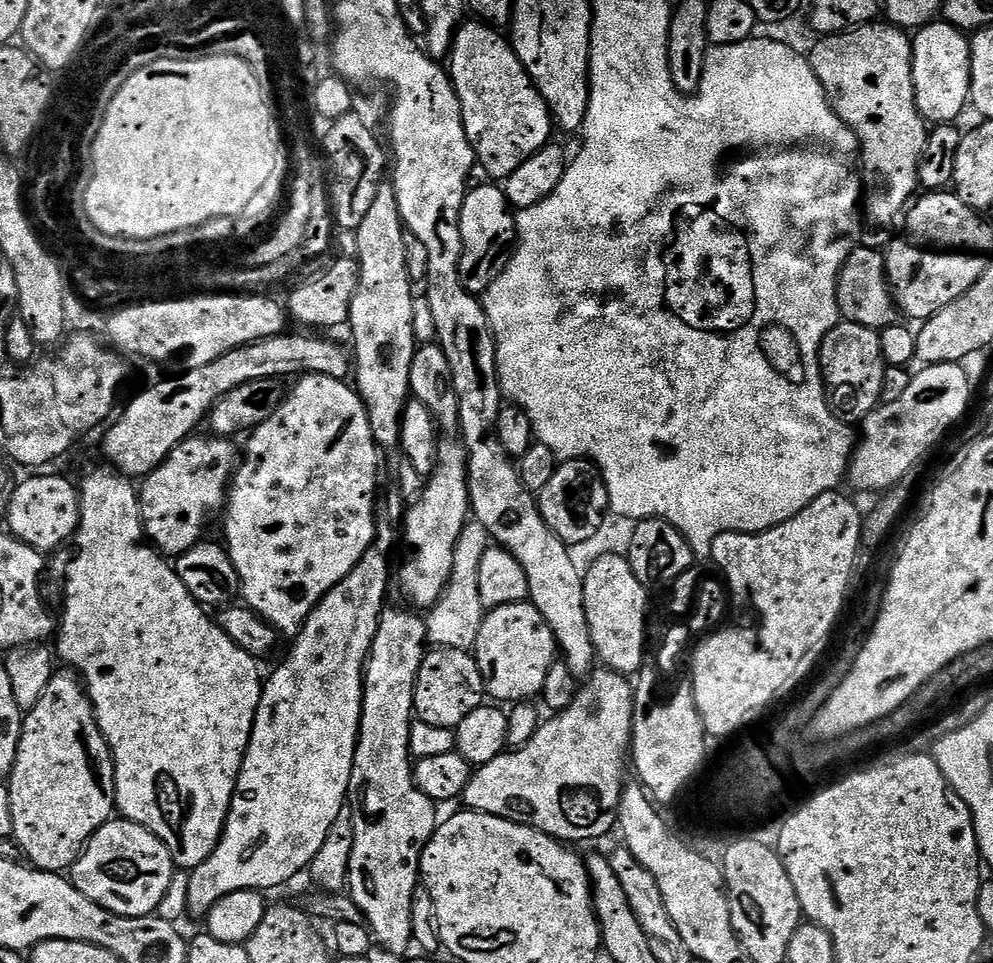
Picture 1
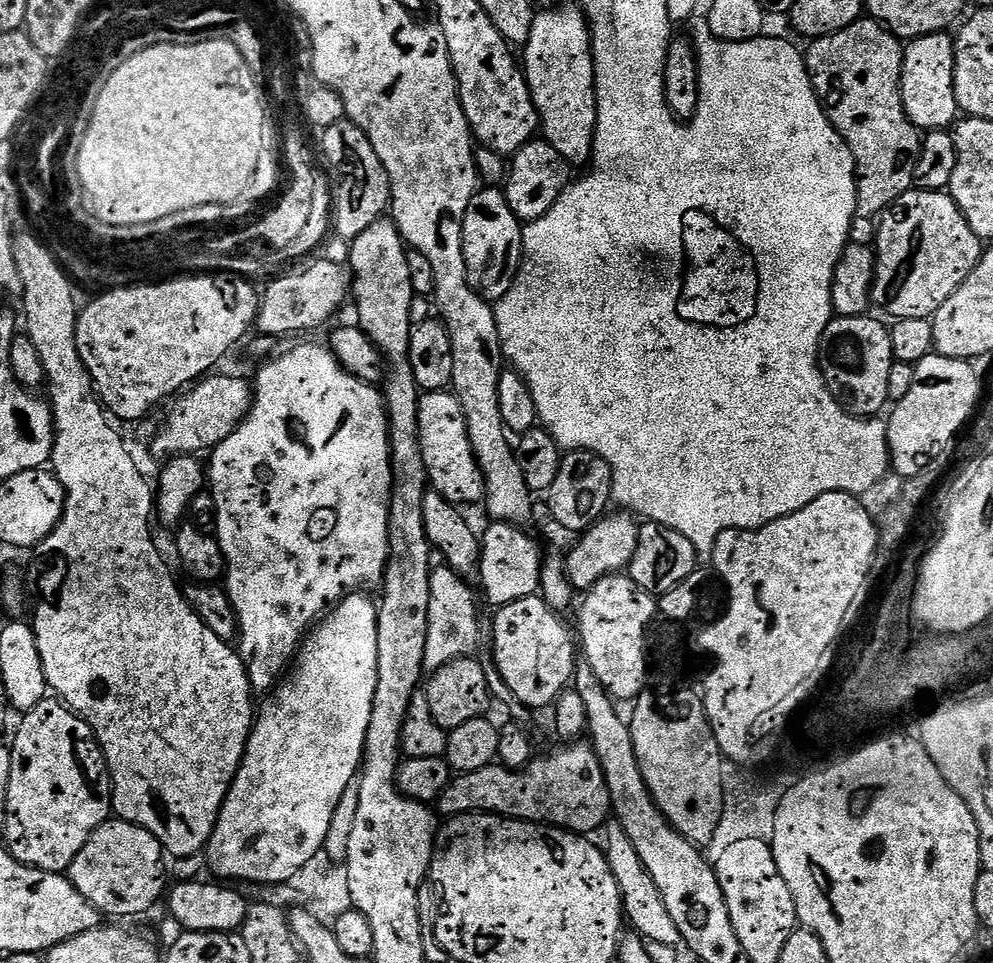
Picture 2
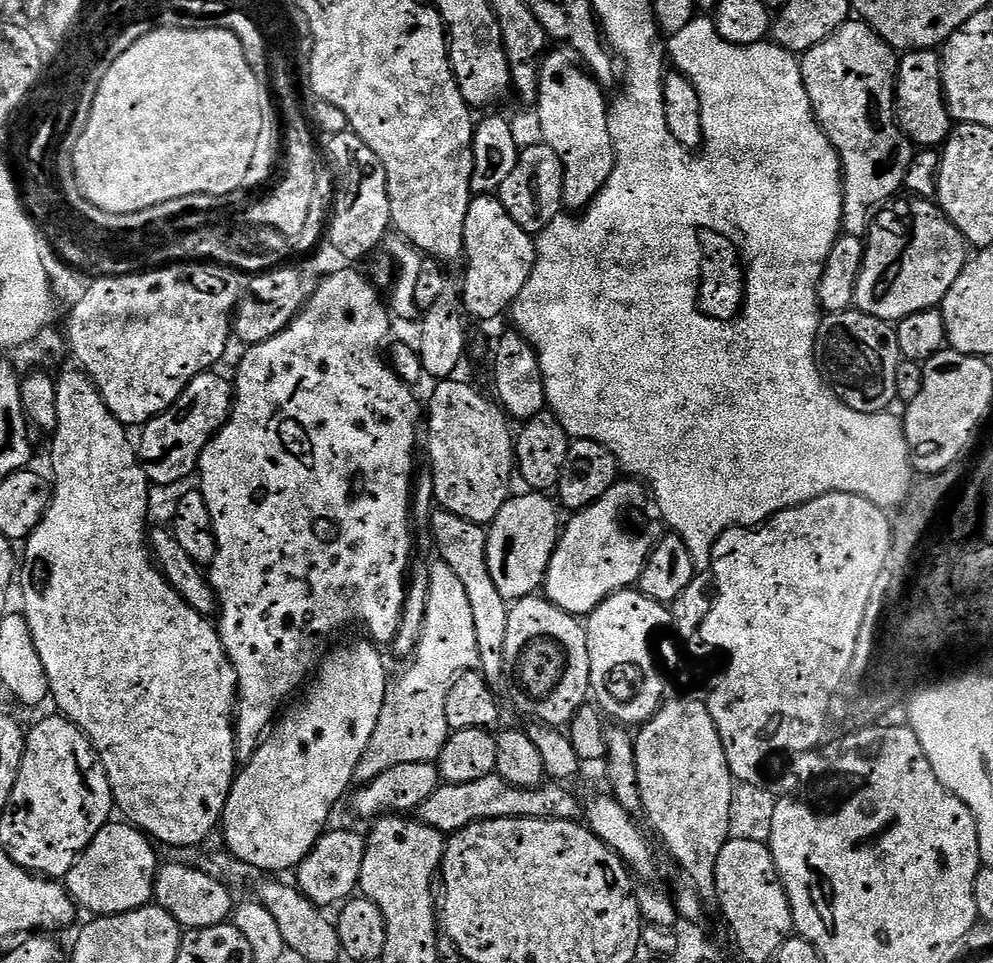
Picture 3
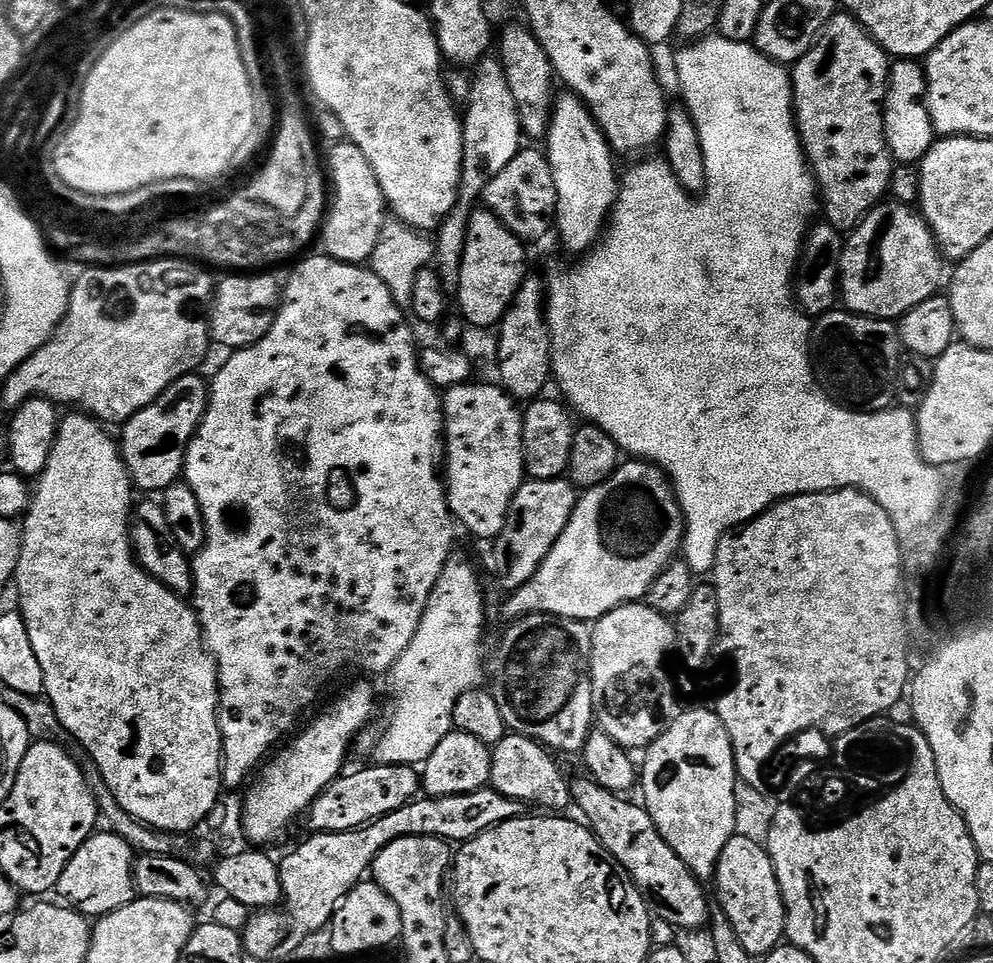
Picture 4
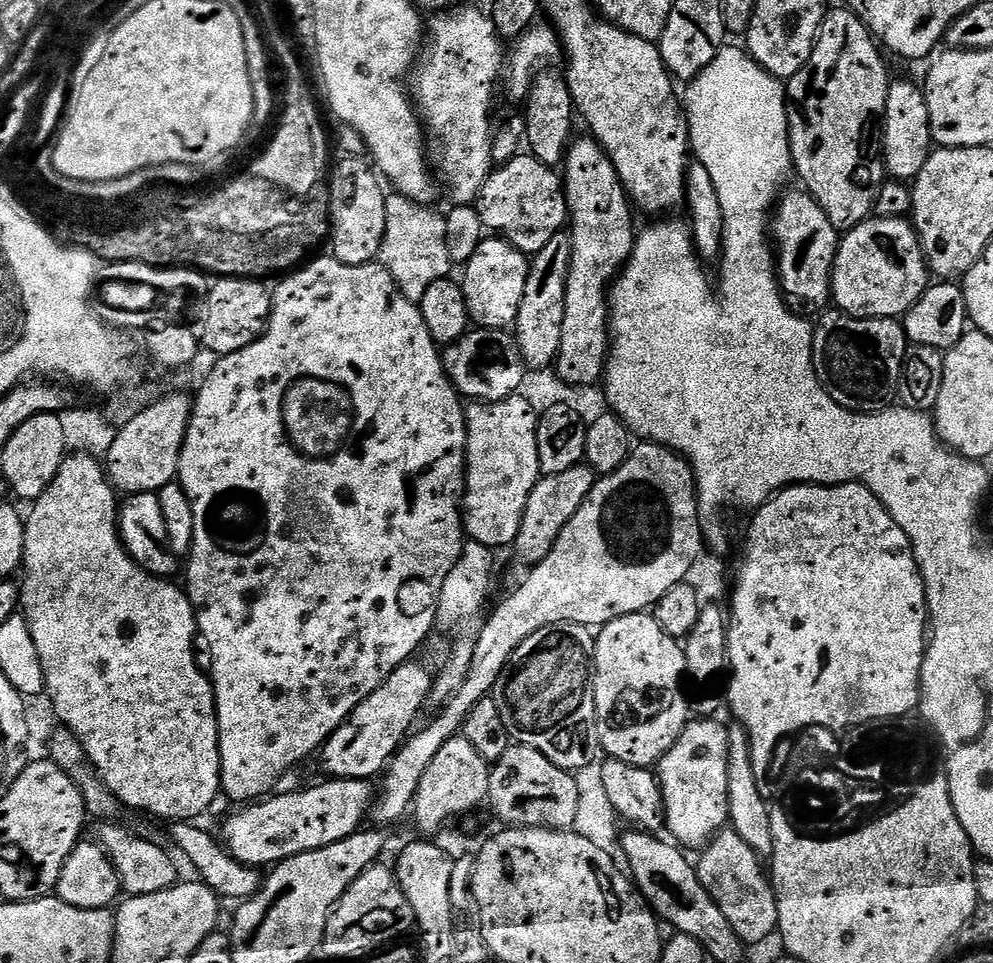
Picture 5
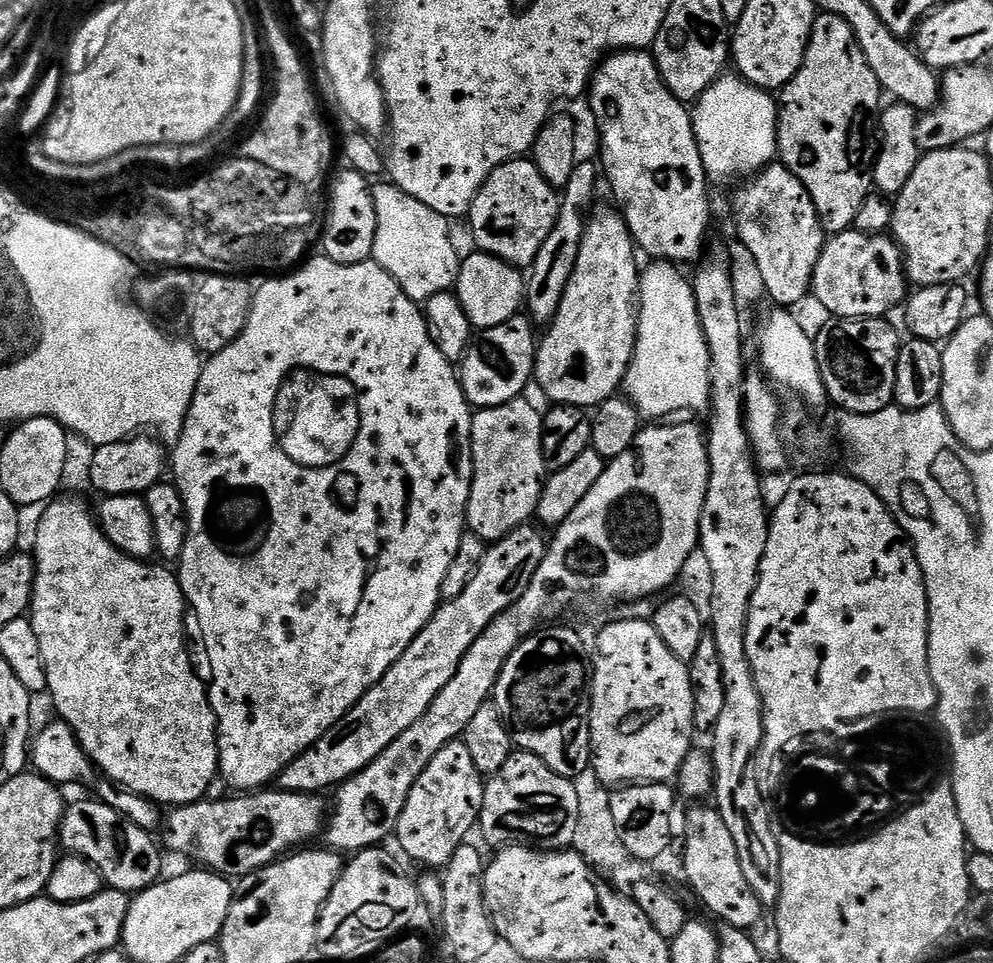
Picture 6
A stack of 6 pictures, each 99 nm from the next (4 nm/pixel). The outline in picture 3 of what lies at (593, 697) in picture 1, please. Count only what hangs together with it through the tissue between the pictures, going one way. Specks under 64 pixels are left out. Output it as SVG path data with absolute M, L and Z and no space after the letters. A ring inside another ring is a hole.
M495 774L486 778L478 778L474 782L441 783L440 788L434 790L434 794L430 794L430 798L426 798L426 802L422 802L422 806L418 809L418 819L426 826L445 834L457 832L466 826L477 824L480 820L501 820L502 818L510 818L511 820L576 820L582 812L581 801L579 799L576 801L564 788L567 787L556 782L548 782L538 788L515 788L513 784L508 784L501 776Z

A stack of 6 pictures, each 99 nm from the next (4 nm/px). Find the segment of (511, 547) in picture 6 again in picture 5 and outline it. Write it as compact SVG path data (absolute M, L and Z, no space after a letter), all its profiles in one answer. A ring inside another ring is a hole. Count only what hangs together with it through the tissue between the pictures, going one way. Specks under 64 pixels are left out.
M413 658L398 666L374 694L370 694L344 720L338 730L319 749L320 768L325 777L334 780L367 780L379 777L413 731L416 718L432 693L433 673Z

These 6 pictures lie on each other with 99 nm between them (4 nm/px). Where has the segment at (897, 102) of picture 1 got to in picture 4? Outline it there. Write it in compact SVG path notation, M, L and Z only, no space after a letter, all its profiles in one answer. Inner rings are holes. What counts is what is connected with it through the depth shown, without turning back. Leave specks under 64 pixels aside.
M837 14L832 17L831 22L824 27L820 33L819 40L812 45L812 48L805 56L796 61L791 69L792 78L792 99L796 113L796 128L800 132L800 142L804 145L804 154L808 158L808 166L812 170L818 185L819 195L822 197L822 212L826 215L827 223L833 224L837 230L845 234L851 233L864 219L871 214L873 208L877 207L889 195L888 184L892 181L892 170L894 161L892 152L884 137L884 99L888 93L888 69L890 67L889 57L883 48L876 43L870 33L856 21L851 14Z

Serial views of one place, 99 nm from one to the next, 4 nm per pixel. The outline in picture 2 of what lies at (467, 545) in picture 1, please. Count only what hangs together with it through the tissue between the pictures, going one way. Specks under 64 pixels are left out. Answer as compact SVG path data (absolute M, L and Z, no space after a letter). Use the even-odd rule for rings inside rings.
M436 566L430 578L430 618L426 630L424 667L429 673L437 672L452 660L473 655L480 640L480 612L476 609L476 596L468 589L463 575L449 566Z

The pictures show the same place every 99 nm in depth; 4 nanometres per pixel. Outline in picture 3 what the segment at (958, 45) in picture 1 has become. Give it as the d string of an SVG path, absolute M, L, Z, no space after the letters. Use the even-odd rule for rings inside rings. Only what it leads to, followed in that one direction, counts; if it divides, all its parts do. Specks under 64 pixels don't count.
M936 50L906 52L899 57L896 70L896 115L905 136L920 148L943 145L954 127L948 104L944 101L944 83L940 69L941 53Z

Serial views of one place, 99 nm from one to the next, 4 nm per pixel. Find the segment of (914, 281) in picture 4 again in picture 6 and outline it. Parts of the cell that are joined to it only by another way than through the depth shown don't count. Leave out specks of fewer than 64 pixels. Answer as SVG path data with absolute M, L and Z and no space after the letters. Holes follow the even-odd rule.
M849 230L829 235L814 270L811 295L829 312L829 317L841 320L884 318L905 303L910 281L904 270L904 254L891 235L867 236Z

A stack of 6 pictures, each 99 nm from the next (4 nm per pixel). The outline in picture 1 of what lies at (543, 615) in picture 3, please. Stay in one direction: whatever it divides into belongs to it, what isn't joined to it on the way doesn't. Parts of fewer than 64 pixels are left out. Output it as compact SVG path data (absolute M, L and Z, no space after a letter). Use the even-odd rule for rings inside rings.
M531 602L507 604L491 609L478 630L474 649L476 665L484 679L484 691L493 701L528 702L544 690L546 674L557 663L556 639Z

